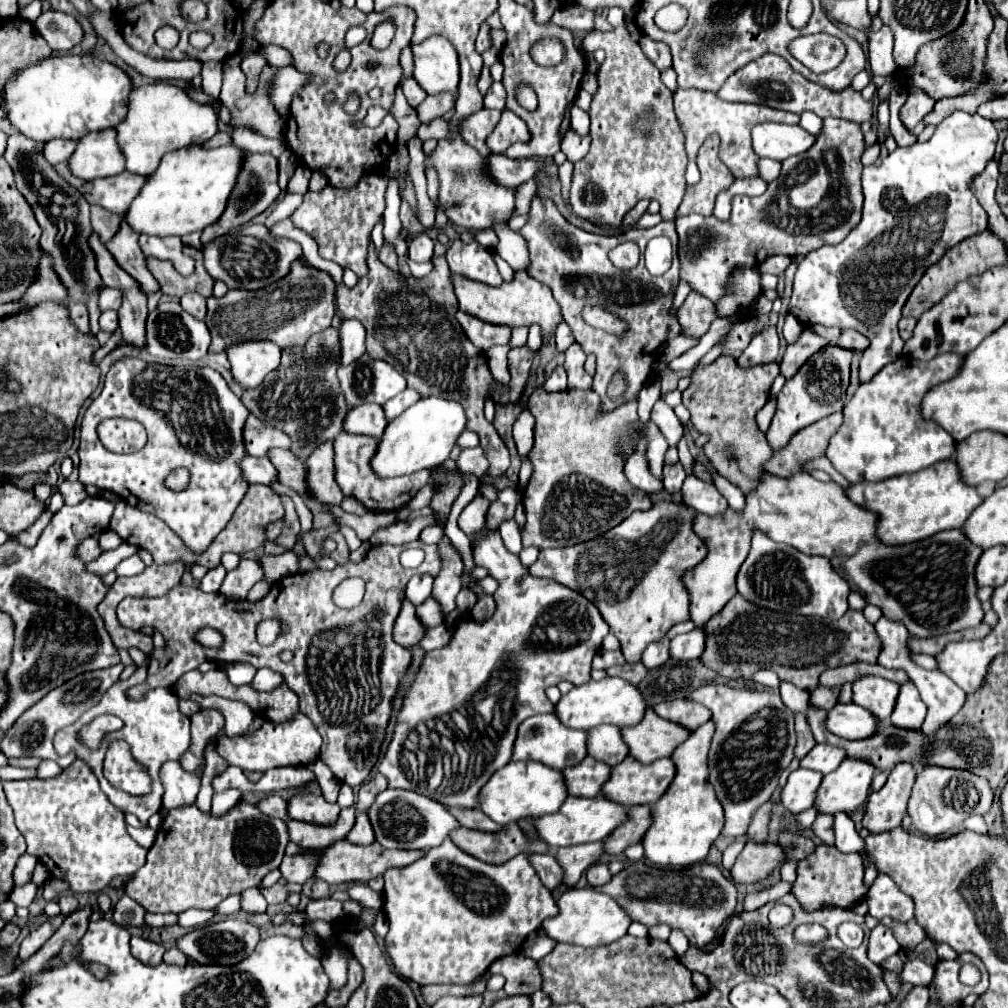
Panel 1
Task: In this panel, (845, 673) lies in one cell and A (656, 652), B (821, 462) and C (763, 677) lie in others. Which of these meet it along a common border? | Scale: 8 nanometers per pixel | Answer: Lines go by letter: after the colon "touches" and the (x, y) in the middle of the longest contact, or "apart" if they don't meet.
A: apart
B: apart
C: apart

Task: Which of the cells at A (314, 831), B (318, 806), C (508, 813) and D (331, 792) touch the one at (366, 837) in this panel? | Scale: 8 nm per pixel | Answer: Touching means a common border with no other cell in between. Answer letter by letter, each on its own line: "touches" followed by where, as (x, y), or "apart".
A: touches (352, 827)
B: apart
C: apart
D: apart

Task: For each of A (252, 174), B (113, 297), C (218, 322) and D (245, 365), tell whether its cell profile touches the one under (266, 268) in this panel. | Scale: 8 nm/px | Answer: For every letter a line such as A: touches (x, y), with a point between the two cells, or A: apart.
A: touches (225, 233)
B: apart
C: touches (265, 285)
D: apart

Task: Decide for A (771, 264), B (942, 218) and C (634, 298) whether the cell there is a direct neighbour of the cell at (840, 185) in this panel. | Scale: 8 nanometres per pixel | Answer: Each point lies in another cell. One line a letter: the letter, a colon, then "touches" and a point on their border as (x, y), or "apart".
A: touches (774, 255)
B: touches (851, 230)
C: touches (678, 269)

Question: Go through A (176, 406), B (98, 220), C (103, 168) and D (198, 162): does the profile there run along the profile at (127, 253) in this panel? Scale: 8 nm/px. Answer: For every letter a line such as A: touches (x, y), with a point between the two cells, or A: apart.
A: apart
B: touches (115, 235)
C: apart
D: touches (131, 228)

